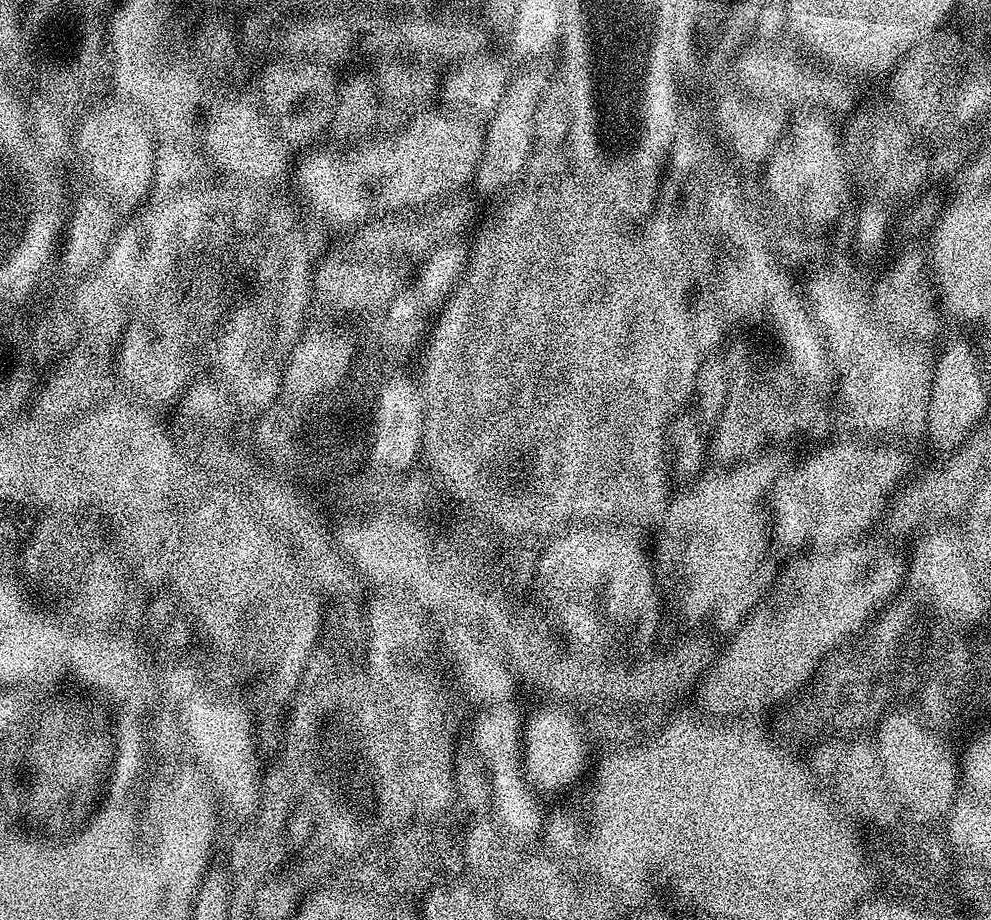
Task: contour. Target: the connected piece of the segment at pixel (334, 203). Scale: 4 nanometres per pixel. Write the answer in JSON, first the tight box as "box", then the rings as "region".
{"box":[294,116,484,230],"region":[[[420,116],[408,125],[405,123],[397,136],[377,135],[355,146],[345,147],[348,148],[345,152],[339,152],[336,148],[320,147],[305,151],[308,153],[301,158],[300,165],[297,168],[295,165],[294,168],[296,188],[322,219],[351,230],[376,217],[403,213],[405,210],[420,210],[441,198],[451,197],[455,188],[460,188],[467,180],[469,183],[473,179],[484,145],[481,125],[476,125],[479,123],[468,118],[456,119],[460,120],[447,120],[444,116]]]}

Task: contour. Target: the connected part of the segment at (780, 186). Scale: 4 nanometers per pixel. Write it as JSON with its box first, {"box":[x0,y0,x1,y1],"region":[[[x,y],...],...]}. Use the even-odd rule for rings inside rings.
{"box":[762,114,850,226],"region":[[[800,114],[785,127],[774,150],[763,165],[762,179],[768,195],[789,216],[808,226],[835,225],[845,215],[850,177],[844,163],[842,136],[824,114]],[[832,123],[832,124],[831,124]]]}

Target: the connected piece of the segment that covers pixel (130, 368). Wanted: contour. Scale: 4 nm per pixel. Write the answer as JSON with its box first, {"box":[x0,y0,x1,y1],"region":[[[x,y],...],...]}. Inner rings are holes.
{"box":[106,183,314,413],"region":[[[208,183],[194,184],[191,188],[183,188],[180,192],[165,195],[157,204],[152,204],[149,208],[141,207],[139,209],[141,212],[137,216],[132,216],[125,224],[123,221],[119,225],[116,237],[112,240],[112,246],[108,249],[106,257],[106,268],[111,275],[116,277],[116,284],[121,290],[126,305],[124,336],[118,345],[118,351],[120,351],[118,376],[123,387],[125,384],[133,392],[129,393],[137,401],[148,406],[168,404],[171,400],[172,403],[179,401],[184,395],[184,389],[192,381],[211,378],[224,385],[224,389],[232,395],[233,405],[237,409],[256,408],[255,411],[261,413],[277,403],[279,396],[276,395],[281,395],[284,383],[284,364],[302,335],[302,329],[305,327],[303,324],[306,324],[314,264],[304,241],[305,229],[296,225],[296,220],[286,205],[279,204],[278,201],[263,196],[260,193],[263,191],[253,190],[248,186],[231,188],[228,184]]]}

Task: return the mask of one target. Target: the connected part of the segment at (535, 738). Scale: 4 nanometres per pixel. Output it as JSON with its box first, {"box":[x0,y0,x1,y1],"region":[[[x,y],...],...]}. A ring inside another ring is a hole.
{"box":[522,706,590,794],"region":[[[552,706],[556,708],[540,708],[532,717],[527,717],[526,723],[522,728],[522,751],[524,754],[524,774],[528,777],[529,782],[532,784],[532,787],[536,789],[537,793],[545,794],[544,792],[564,792],[567,788],[572,788],[580,780],[580,775],[587,773],[590,768],[590,760],[588,764],[588,740],[584,737],[584,732],[580,729],[580,724],[567,712],[569,709],[564,706]]]}

